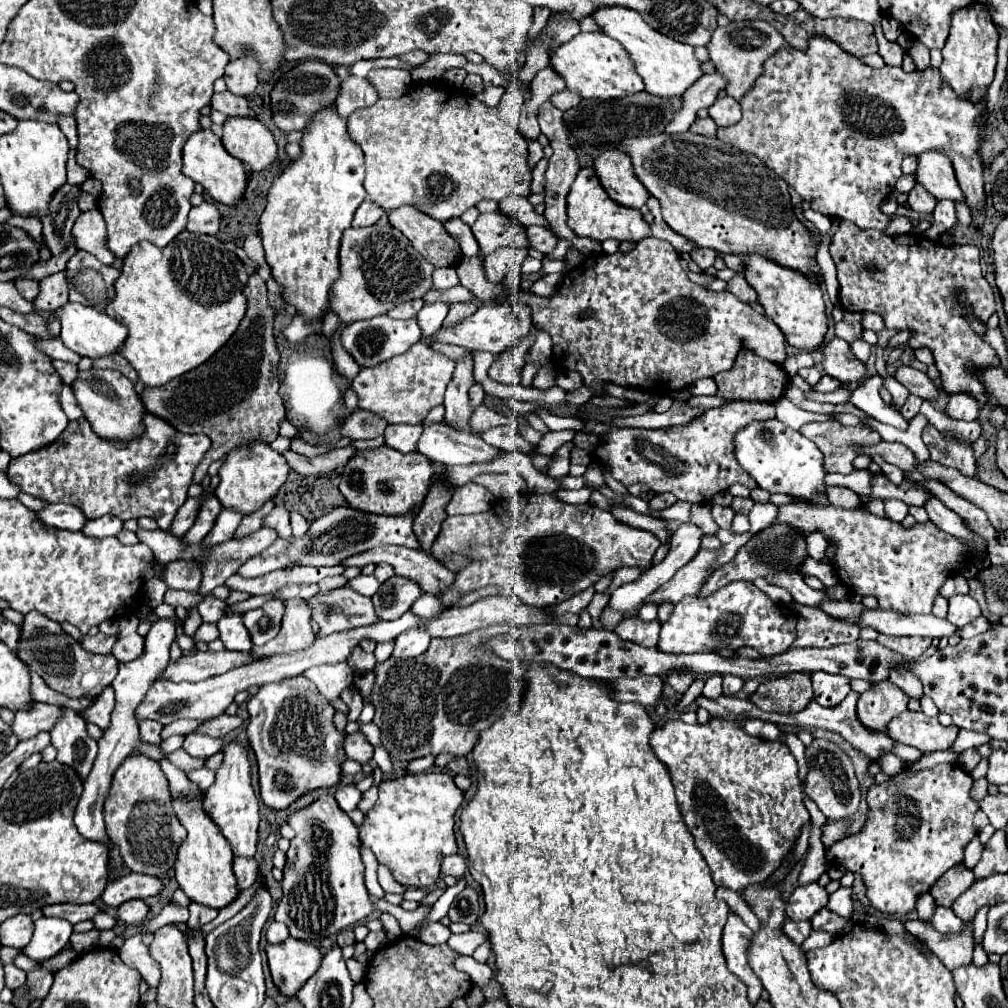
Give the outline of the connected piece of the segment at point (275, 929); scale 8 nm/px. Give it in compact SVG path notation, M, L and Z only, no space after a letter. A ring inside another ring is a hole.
M273 921L271 925L269 925L269 929L267 929L267 941L269 943L283 943L287 937L289 937L289 931L287 931L287 927L283 925L283 923L277 923L277 921Z

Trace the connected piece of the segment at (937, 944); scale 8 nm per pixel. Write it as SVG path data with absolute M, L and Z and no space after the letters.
M907 919L905 929L909 933L919 933L919 937L929 943L927 947L937 953L947 969L969 963L973 955L973 921L965 923L965 929L961 929L961 933L947 935L935 935L935 929L925 927L925 923L921 923L919 919Z

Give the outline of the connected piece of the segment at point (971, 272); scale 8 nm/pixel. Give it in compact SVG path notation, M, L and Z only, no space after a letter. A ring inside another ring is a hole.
M841 219L837 233L831 239L829 251L837 265L837 277L839 277L839 285L841 285L839 287L839 305L843 311L849 311L849 313L873 311L883 317L887 329L891 329L895 333L901 333L901 331L917 333L917 335L909 337L907 345L911 349L927 347L933 351L935 365L941 371L945 391L949 391L949 393L967 391L973 397L977 397L981 405L987 401L985 387L977 381L977 377L973 373L969 373L969 367L997 367L999 359L997 359L995 351L987 343L983 343L981 337L967 325L967 321L963 319L963 315L957 307L957 297L953 295L957 287L963 287L969 303L973 305L973 311L983 321L987 321L995 313L993 289L981 273L979 249L975 245L945 247L939 241L931 241L919 233L889 237L877 229L857 229L857 225L853 225L851 221Z

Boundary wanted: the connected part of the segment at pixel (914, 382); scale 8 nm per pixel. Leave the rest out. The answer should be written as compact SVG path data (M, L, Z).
M909 365L897 367L893 375L897 377L897 381L901 381L909 389L911 395L917 395L917 397L921 397L925 401L933 401L933 399L937 399L941 395L941 389L935 387L935 383L927 377L927 373L917 371L917 369L909 367Z

